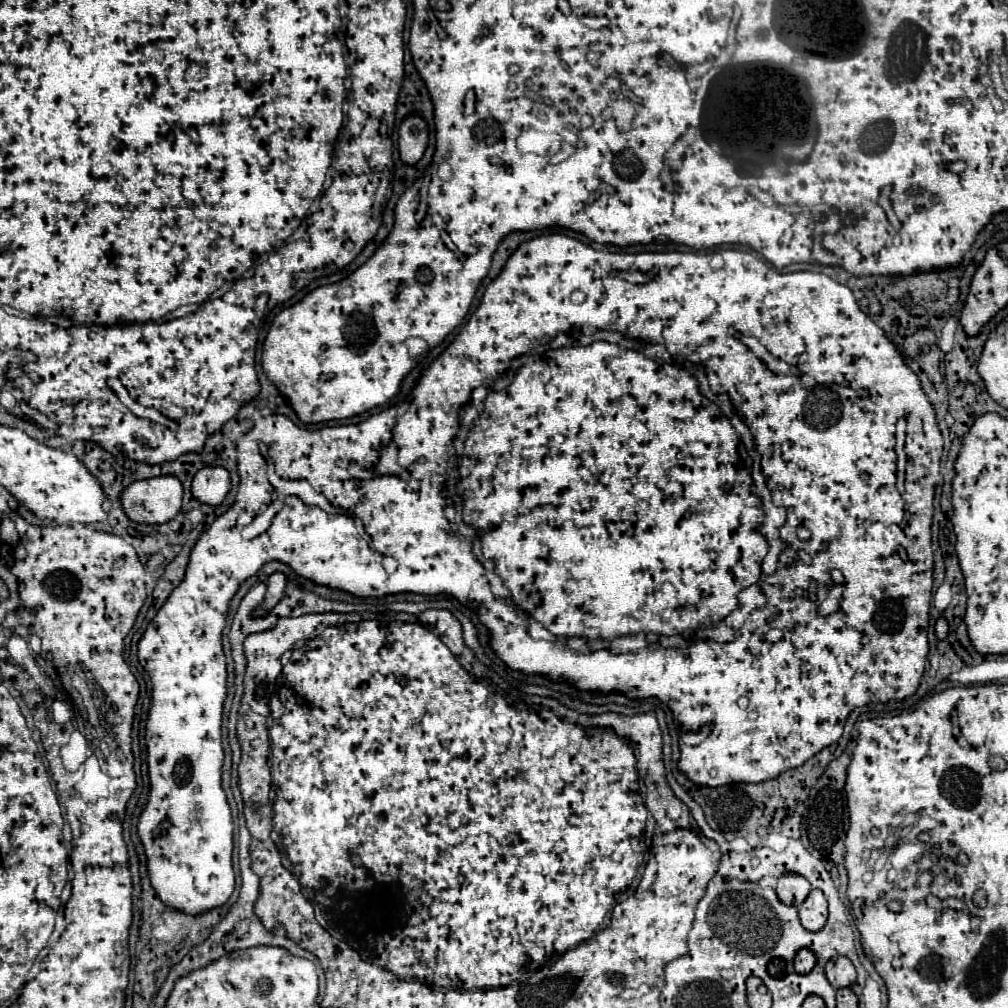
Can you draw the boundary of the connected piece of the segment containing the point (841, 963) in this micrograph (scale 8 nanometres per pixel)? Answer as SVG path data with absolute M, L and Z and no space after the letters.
M838 956L832 958L826 964L826 978L834 988L842 988L842 986L850 986L856 980L856 970L854 964L846 958L846 956Z

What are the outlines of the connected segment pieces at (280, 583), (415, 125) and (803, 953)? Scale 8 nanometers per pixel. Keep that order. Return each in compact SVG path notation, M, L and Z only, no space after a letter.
M274 572L270 578L268 578L268 592L266 592L266 602L254 612L254 616L262 616L266 614L266 610L270 610L270 606L274 606L282 596L284 596L284 590L286 590L286 574L284 572Z
M408 116L398 130L400 158L406 164L416 164L428 146L428 128L420 116Z
M802 948L798 950L796 958L794 958L794 968L798 974L808 974L816 964L816 958L814 958L814 952L808 950L808 948Z

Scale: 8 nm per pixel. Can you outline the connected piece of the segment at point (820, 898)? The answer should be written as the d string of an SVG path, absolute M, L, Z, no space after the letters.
M810 890L808 898L798 906L798 914L806 930L810 932L820 930L826 924L826 916L828 916L828 902L822 890Z

